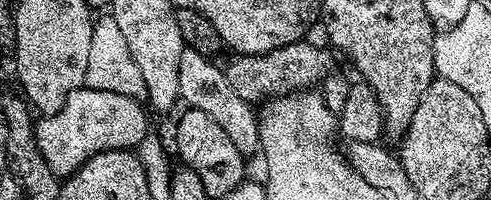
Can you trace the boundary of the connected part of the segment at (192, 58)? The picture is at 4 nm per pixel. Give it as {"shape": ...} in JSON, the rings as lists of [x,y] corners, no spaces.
{"shape":[[[184,48],[181,52],[181,69],[177,72],[179,97],[192,110],[200,110],[213,116],[216,124],[221,124],[225,136],[237,144],[237,152],[244,156],[258,155],[259,149],[259,115],[256,107],[246,102],[233,92],[224,74],[224,67],[218,61],[205,57],[201,52]]]}

